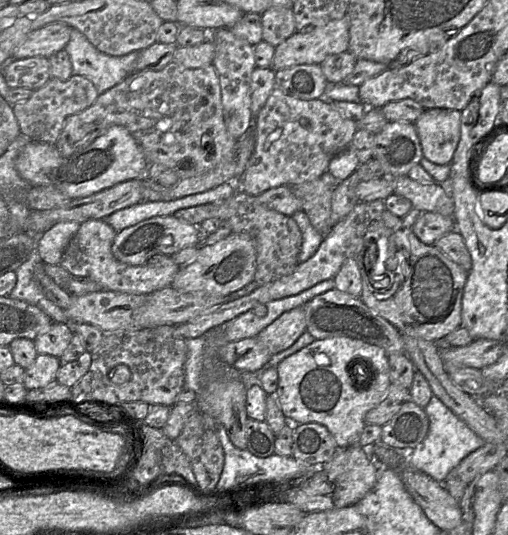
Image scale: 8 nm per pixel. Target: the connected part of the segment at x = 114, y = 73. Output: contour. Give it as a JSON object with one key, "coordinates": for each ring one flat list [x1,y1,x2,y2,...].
{"coordinates":[[74,28,64,50,70,57,73,75,81,75,90,80,99,95,135,72,135,64,140,54,140,51,135,51,123,56,107,55]]}

